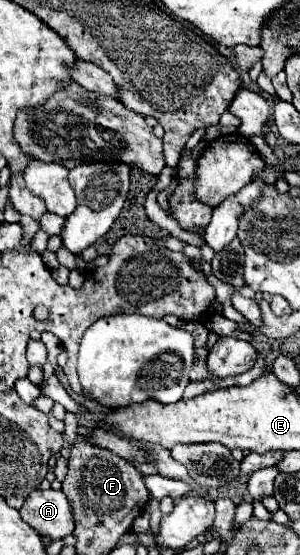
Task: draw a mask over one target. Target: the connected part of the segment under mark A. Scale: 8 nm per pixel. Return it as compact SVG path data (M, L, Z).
M32 491L20 507L20 515L34 531L50 539L64 539L74 531L72 507L62 491Z

